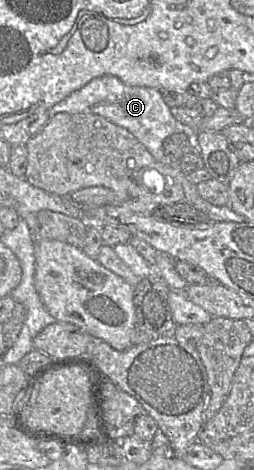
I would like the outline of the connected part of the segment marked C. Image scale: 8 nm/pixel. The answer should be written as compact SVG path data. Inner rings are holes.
M104 75L91 80L80 89L72 92L66 98L49 109L50 115L58 113L92 113L97 114L112 123L126 128L159 162L171 164L163 148L164 140L181 129L174 118L171 108L164 102L163 93L155 88L130 86L112 75Z

